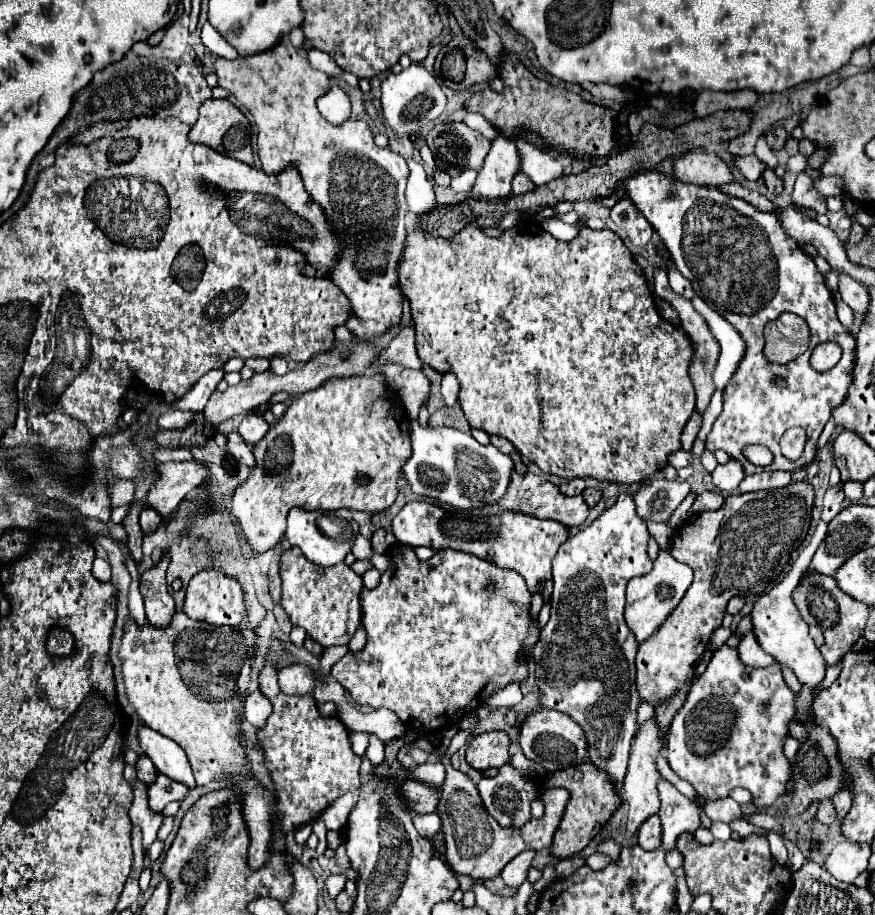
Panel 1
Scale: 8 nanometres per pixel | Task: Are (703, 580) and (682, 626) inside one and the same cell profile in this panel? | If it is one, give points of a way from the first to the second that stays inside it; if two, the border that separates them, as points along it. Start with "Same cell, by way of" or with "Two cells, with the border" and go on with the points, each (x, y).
Same cell, by way of (692, 603)

